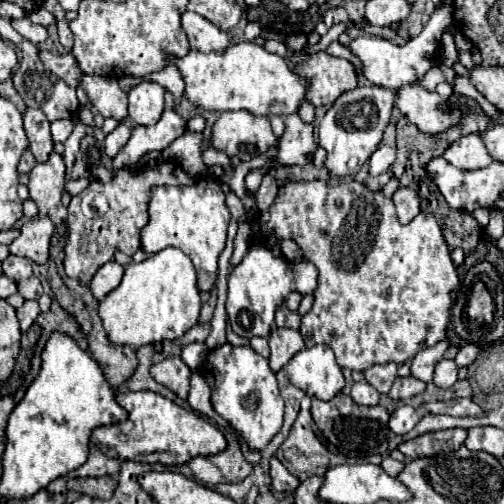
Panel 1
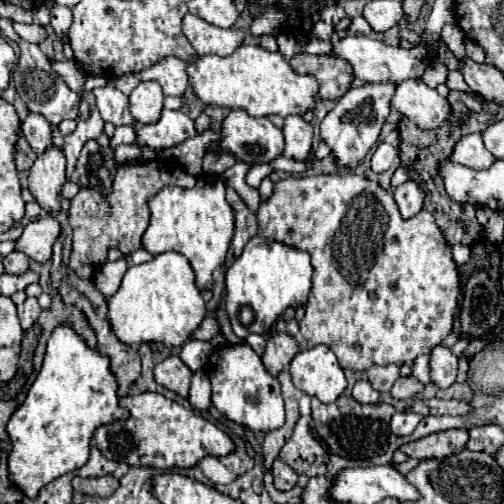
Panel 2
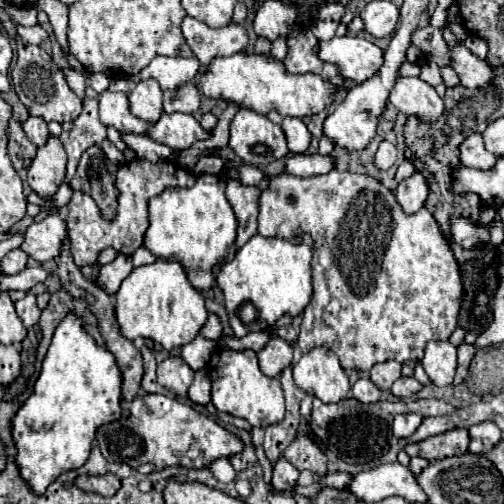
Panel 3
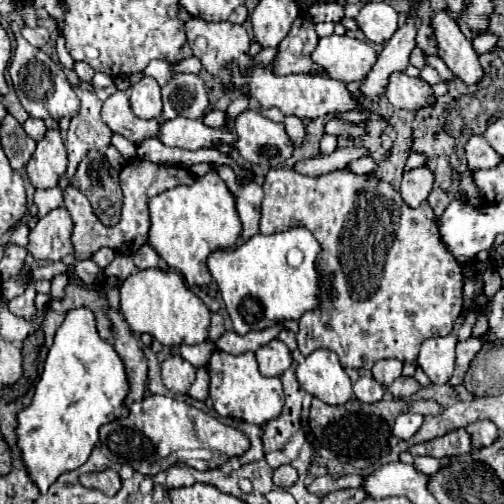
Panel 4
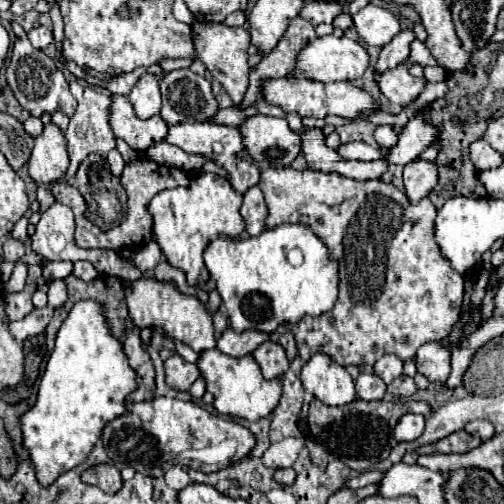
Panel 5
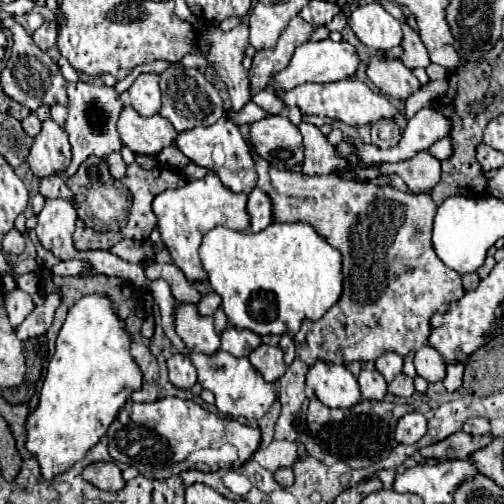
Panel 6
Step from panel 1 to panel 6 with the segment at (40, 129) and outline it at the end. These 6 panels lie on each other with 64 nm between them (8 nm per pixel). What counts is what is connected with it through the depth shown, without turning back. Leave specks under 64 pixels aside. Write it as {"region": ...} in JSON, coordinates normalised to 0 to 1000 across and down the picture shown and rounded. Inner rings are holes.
{"region":[[[60,226],[60,230],[52,230],[52,234],[44,238],[44,254],[52,258],[56,270],[71,270],[71,266],[79,262],[79,250],[83,250],[83,242],[79,242],[67,226]]]}

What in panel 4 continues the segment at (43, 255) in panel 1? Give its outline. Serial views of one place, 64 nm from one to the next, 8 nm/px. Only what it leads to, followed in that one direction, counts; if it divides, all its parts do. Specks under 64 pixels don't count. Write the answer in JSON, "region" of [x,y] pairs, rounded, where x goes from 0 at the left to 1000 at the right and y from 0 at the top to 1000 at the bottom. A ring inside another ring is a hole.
{"region":[[[107,413],[87,433],[75,437],[75,444],[60,456],[60,480],[56,500],[71,516],[127,516],[135,508],[147,512],[151,500],[143,500],[143,429],[131,413]]]}

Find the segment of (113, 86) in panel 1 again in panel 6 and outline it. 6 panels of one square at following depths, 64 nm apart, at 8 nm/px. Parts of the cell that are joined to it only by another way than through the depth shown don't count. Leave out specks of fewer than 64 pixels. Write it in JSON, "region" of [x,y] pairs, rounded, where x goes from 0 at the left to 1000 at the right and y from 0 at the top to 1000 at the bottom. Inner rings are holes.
{"region":[[[246,210],[234,238],[234,262],[246,290],[266,306],[310,310],[325,294],[349,286],[349,254],[341,254],[333,238],[317,226],[286,234],[262,210]]]}

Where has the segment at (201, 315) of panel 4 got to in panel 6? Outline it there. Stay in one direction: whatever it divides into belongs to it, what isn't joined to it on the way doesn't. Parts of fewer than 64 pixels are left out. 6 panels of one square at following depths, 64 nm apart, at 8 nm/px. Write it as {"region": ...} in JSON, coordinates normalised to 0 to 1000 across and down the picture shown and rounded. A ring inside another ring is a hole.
{"region":[[[353,603],[349,607],[349,659],[385,698],[429,702],[437,694],[437,667],[425,655],[421,627],[401,631],[385,603]]]}

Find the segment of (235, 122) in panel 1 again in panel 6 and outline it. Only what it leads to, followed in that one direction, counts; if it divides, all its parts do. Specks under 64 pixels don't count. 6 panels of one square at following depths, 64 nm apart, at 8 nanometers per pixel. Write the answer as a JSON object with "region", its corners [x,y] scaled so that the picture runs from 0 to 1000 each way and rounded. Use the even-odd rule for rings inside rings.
{"region":[[[536,230],[496,254],[500,290],[552,337],[579,337],[603,321],[603,286],[587,246],[567,230]]]}

